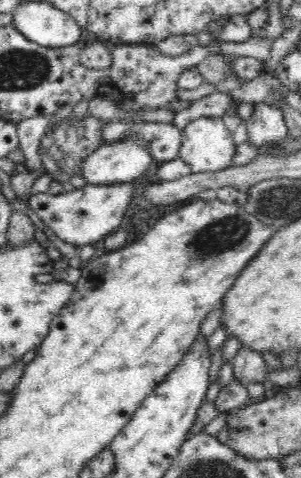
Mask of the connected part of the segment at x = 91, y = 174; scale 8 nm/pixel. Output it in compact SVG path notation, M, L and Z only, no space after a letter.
M136 139L104 143L82 161L82 178L90 185L124 185L143 176L153 161L148 145Z

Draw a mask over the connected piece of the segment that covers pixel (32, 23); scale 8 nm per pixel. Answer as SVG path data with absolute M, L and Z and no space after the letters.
M23 1L13 12L13 24L28 40L48 48L76 44L82 36L72 15L44 1Z

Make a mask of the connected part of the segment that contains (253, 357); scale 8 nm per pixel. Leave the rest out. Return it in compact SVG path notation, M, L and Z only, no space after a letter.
M242 345L232 361L234 379L244 387L252 383L263 384L268 376L268 366L264 358L251 348Z

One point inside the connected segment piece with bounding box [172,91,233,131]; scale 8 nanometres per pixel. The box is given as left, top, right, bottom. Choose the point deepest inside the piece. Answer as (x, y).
(216, 104)

